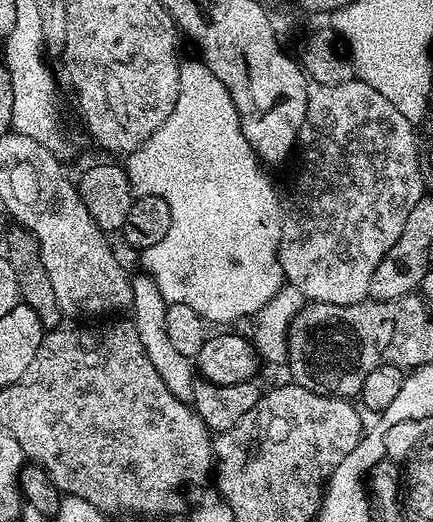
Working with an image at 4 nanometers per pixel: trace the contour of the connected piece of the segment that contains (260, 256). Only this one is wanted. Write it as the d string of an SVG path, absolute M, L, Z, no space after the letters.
M184 59L179 65L179 93L177 94L177 106L173 106L173 114L169 114L169 118L165 118L165 122L161 122L161 126L157 126L155 133L142 146L126 153L125 167L131 183L131 191L136 197L156 196L165 198L165 202L169 202L169 214L171 215L169 234L165 238L161 238L161 242L157 242L157 246L142 249L142 271L151 277L157 290L161 292L161 298L165 298L168 304L184 304L189 306L189 310L197 310L197 314L202 316L208 325L231 326L234 325L231 324L234 320L243 320L246 316L254 317L285 284L283 267L279 265L279 243L281 242L284 213L281 211L281 204L279 208L279 196L275 193L270 178L263 173L264 165L241 130L239 115L233 106L233 98L229 98L229 90L225 90L222 82L213 73L207 71L206 64L198 59L195 60Z

